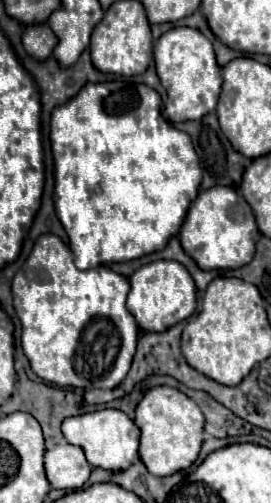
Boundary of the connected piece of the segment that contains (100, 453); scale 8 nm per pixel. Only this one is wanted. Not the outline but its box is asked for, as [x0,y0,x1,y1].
[63,408,139,472]

